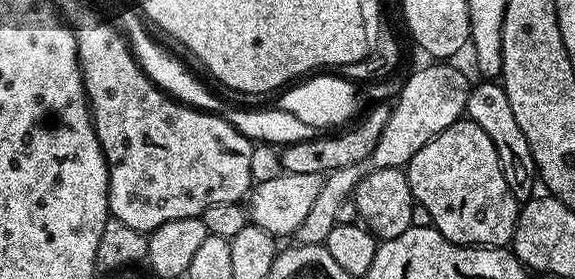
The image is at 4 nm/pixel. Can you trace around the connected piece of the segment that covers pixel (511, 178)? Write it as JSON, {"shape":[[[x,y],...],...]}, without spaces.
{"shape":[[[493,79],[478,80],[469,90],[469,98],[465,104],[465,117],[479,127],[483,127],[491,143],[495,143],[495,151],[503,167],[503,179],[507,179],[507,187],[511,187],[511,195],[515,195],[519,203],[528,201],[535,193],[533,184],[536,186],[539,181],[537,164],[527,143],[527,135],[523,135],[523,130],[515,120],[515,111],[511,111],[511,99],[507,99],[504,84]]]}

